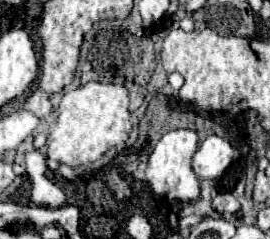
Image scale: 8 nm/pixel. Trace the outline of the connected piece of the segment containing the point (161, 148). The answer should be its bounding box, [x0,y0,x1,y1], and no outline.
[147,128,199,202]

